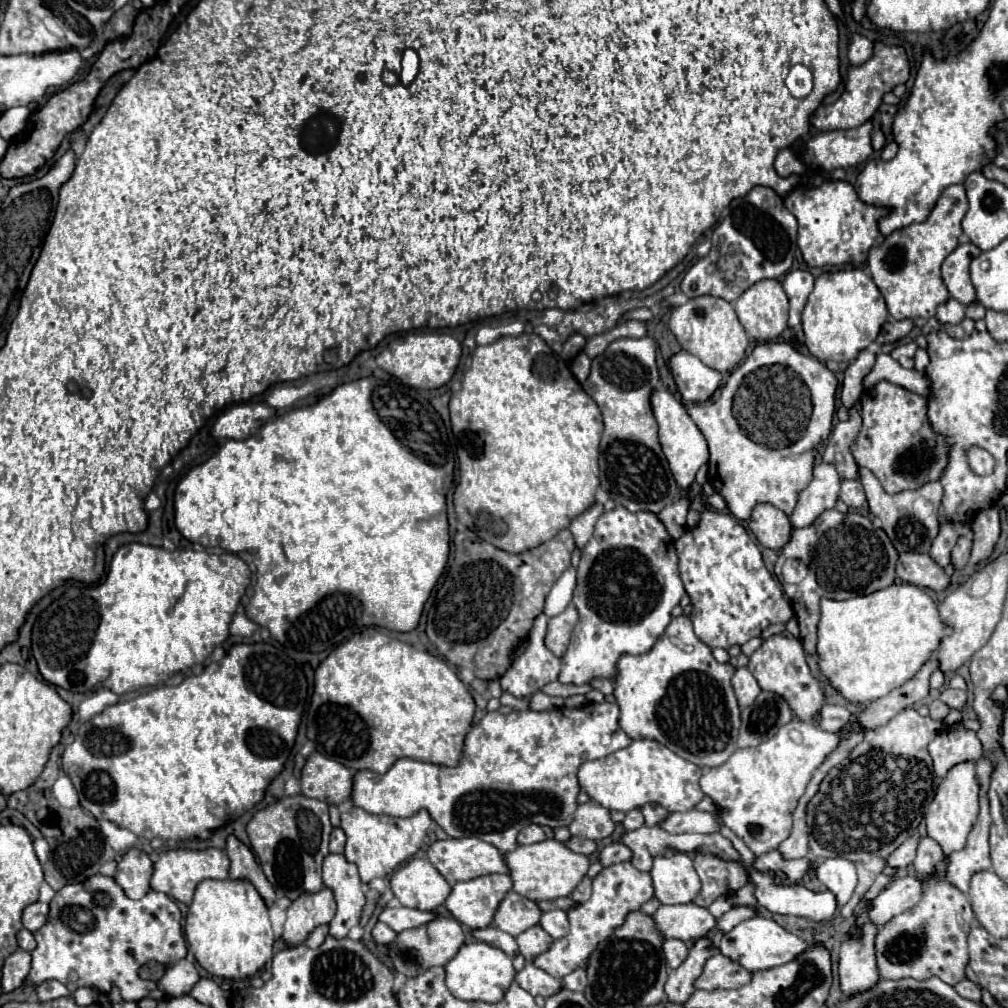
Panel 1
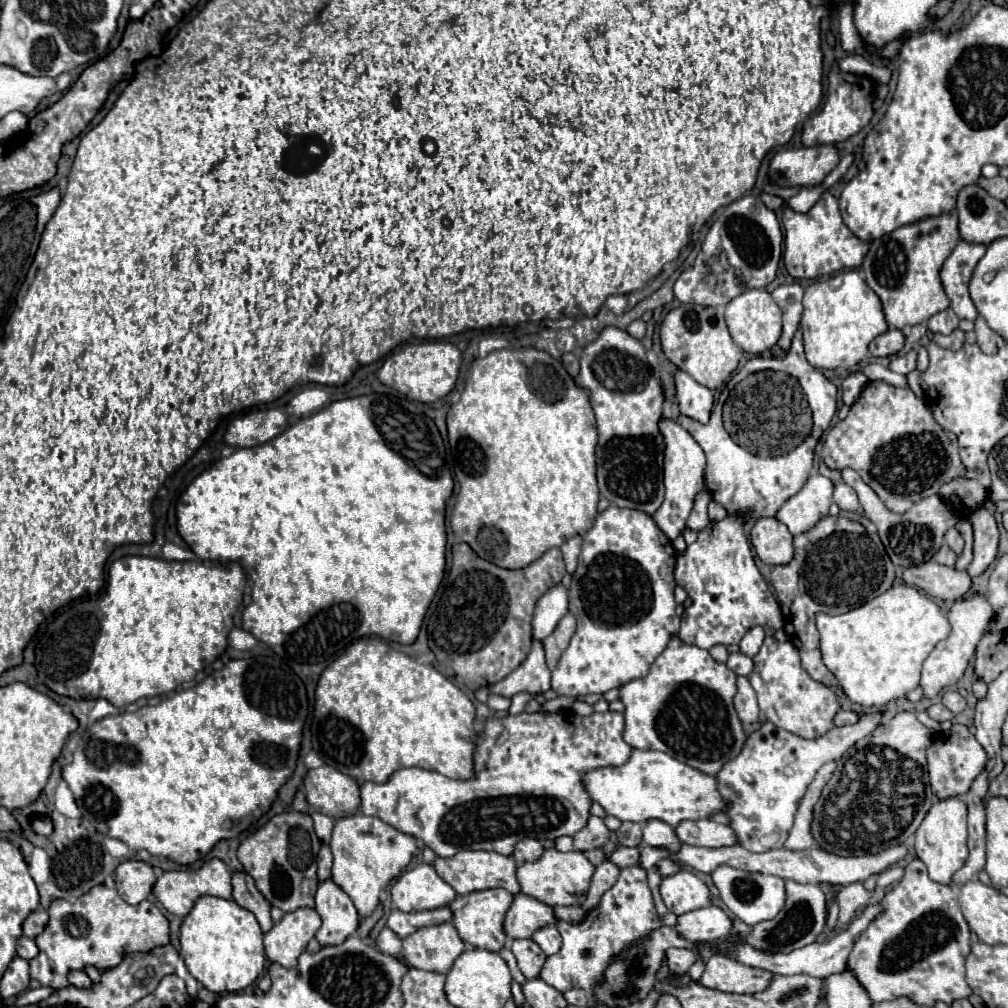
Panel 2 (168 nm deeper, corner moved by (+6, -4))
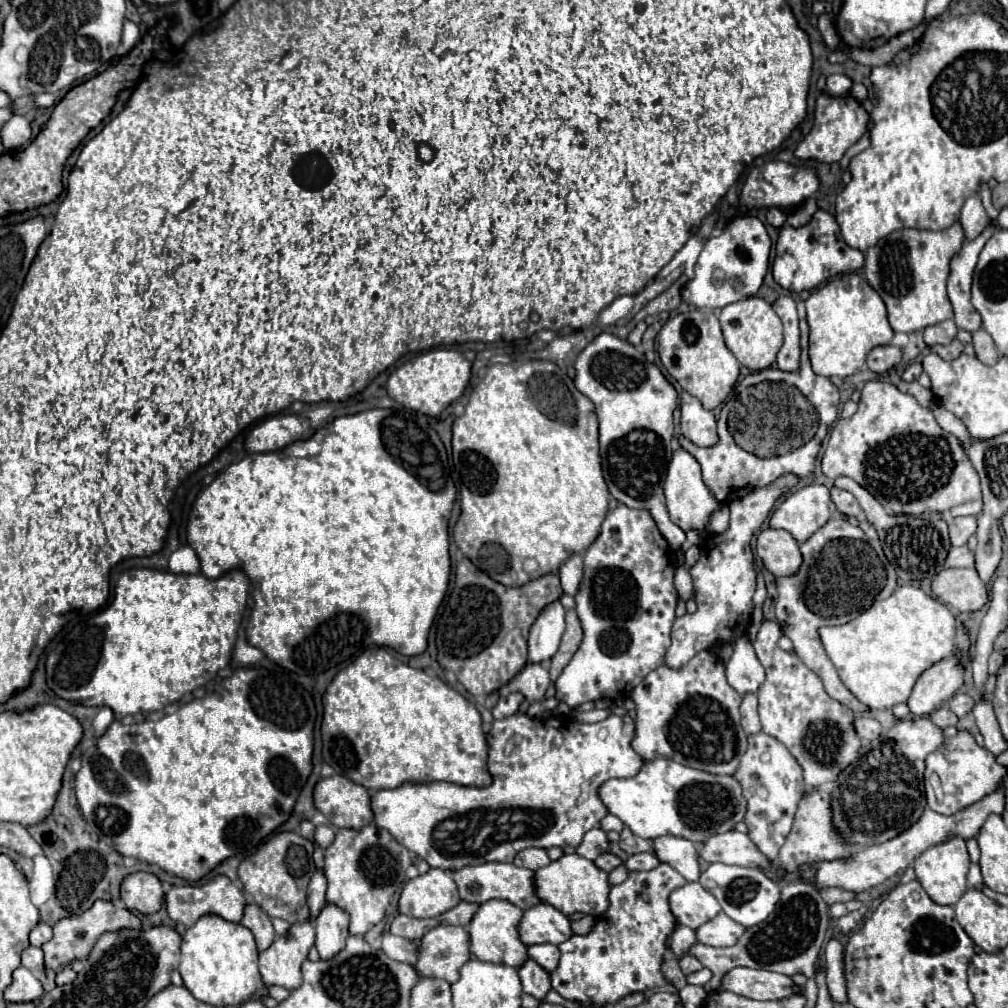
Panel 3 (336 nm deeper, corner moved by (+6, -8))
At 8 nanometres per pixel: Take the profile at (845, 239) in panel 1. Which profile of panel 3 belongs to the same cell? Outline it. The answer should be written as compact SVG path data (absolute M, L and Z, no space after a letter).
M816 211L812 221L800 229L784 225L776 243L776 257L772 263L774 281L792 293L810 291L834 275L848 273L852 261L852 271L864 267L864 253L848 247L840 235L836 219L826 211Z

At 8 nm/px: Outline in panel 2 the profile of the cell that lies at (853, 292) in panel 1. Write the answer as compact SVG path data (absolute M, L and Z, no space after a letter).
M844 271L828 281L812 283L804 293L804 315L800 321L806 359L816 369L852 369L868 355L870 341L888 329L882 303L864 283L858 271Z

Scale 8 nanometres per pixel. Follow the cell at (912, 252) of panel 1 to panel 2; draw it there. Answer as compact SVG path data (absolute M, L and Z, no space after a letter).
M952 209L948 213L898 227L896 231L870 243L870 251L862 261L862 271L866 283L882 301L888 325L894 325L896 329L918 325L950 305L938 271L958 241L958 211Z

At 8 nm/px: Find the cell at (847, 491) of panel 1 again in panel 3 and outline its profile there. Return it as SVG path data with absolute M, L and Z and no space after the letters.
M834 487L834 489L832 489L832 501L834 501L836 509L838 509L840 513L844 513L846 517L858 517L860 505L858 505L858 501L856 501L856 497L854 497L852 493Z

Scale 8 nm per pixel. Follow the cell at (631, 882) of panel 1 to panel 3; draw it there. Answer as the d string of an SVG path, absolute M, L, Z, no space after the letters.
M666 863L652 871L632 871L630 877L610 891L610 907L598 917L596 927L580 937L572 935L560 945L560 965L552 977L552 989L566 1001L580 1005L608 1005L630 993L644 993L668 985L662 975L666 943L676 929L668 897L686 885L686 879Z

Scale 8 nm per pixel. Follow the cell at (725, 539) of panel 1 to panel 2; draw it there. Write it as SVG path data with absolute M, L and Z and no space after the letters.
M728 515L718 523L708 523L698 539L676 557L676 583L684 587L692 605L686 607L680 625L680 639L700 649L714 645L736 645L744 633L756 625L782 629L782 611L768 583L760 575L748 539L742 531L744 517Z

